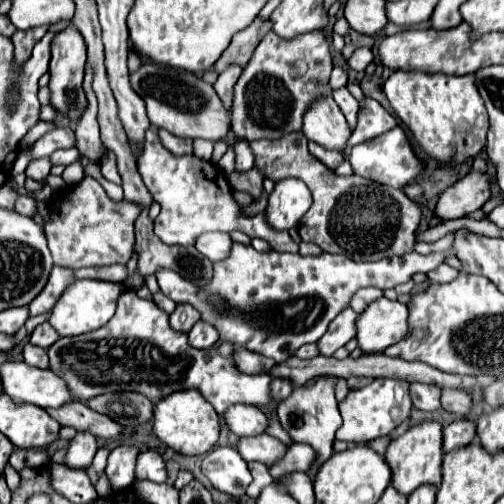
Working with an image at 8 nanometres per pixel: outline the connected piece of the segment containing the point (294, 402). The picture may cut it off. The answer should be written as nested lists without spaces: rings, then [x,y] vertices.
[[[334,376],[330,378],[316,378],[316,384],[312,388],[296,388],[290,398],[278,404],[278,420],[282,428],[290,434],[292,442],[308,444],[316,452],[316,460],[312,462],[312,468],[306,472],[310,480],[314,480],[318,468],[332,456],[332,442],[334,442],[334,432],[342,424],[342,416],[338,412],[338,402],[334,396]]]

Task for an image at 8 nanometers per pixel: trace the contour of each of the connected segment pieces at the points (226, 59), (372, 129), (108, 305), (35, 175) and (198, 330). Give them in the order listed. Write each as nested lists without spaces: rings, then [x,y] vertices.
[[[256,18],[248,28],[244,28],[242,32],[238,32],[230,46],[226,48],[226,52],[220,56],[220,60],[212,66],[212,72],[224,72],[224,68],[228,64],[238,64],[238,66],[246,66],[248,60],[252,58],[252,52],[256,50],[258,42],[262,40],[262,36],[266,36],[270,32],[270,22]]]
[[[364,98],[360,102],[360,112],[358,112],[358,124],[352,132],[352,136],[348,138],[348,150],[360,142],[366,142],[370,138],[376,138],[384,132],[388,132],[390,128],[396,126],[396,120],[392,118],[390,112],[386,112],[376,100],[372,98]]]
[[[76,280],[74,284],[70,284],[64,290],[60,300],[52,308],[48,322],[52,324],[52,328],[56,328],[56,332],[60,336],[80,336],[84,332],[92,332],[92,330],[104,326],[112,318],[112,314],[116,310],[116,300],[122,294],[122,290],[124,290],[124,284],[116,284],[116,282]]]
[[[40,158],[40,160],[34,160],[34,162],[28,164],[26,176],[32,178],[32,180],[36,180],[36,182],[40,182],[44,186],[46,184],[46,178],[50,174],[50,168],[52,168],[50,160],[48,158]]]
[[[196,322],[194,328],[188,332],[188,338],[194,348],[212,348],[218,340],[218,332],[210,324]]]

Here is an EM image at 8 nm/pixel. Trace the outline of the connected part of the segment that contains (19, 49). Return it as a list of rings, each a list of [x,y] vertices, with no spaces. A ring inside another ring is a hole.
[[[48,24],[46,26],[36,26],[36,28],[30,28],[30,30],[18,30],[12,36],[12,44],[14,44],[14,64],[16,66],[22,66],[30,58],[34,44],[48,32],[48,28],[50,28]]]

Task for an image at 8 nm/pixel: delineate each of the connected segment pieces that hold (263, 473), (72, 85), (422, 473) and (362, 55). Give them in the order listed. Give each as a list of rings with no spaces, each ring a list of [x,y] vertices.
[[[248,462],[248,468],[250,468],[254,480],[252,480],[250,486],[246,488],[246,496],[248,496],[248,498],[256,498],[256,496],[260,494],[260,490],[272,482],[272,476],[270,476],[266,464],[260,464],[260,462]]]
[[[68,26],[66,30],[58,32],[52,42],[52,60],[50,60],[50,104],[58,112],[58,116],[64,116],[70,120],[70,126],[76,126],[82,114],[88,108],[86,92],[82,88],[84,80],[84,68],[86,68],[86,44],[80,32],[74,26]]]
[[[426,420],[418,426],[412,426],[406,434],[390,440],[386,448],[386,462],[392,468],[392,484],[400,494],[410,494],[420,484],[436,484],[442,482],[442,424],[436,420]]]
[[[362,47],[355,50],[347,63],[351,69],[360,72],[364,71],[366,67],[374,61],[374,59],[375,56],[372,50],[367,47]]]

